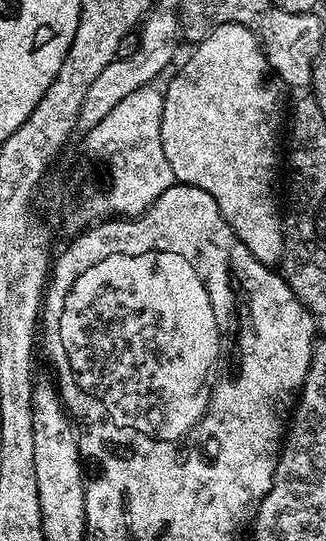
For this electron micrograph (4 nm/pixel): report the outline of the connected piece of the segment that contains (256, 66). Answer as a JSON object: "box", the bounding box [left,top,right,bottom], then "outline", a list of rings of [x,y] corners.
{"box":[161,24,285,266],"outline":[[[226,24],[217,26],[217,30],[210,32],[201,43],[194,45],[191,57],[173,72],[173,82],[170,83],[169,90],[162,94],[163,113],[161,114],[161,145],[165,152],[165,159],[169,162],[170,169],[173,170],[176,181],[180,184],[197,186],[197,190],[205,190],[205,194],[213,197],[213,202],[217,202],[217,210],[229,222],[233,234],[245,242],[249,254],[257,258],[257,262],[268,266],[275,266],[283,258],[283,216],[281,215],[281,192],[275,187],[279,184],[279,127],[285,124],[285,108],[283,112],[283,92],[284,85],[278,76],[271,71],[267,64],[267,53],[261,47],[261,40],[252,29],[236,24]]]}

